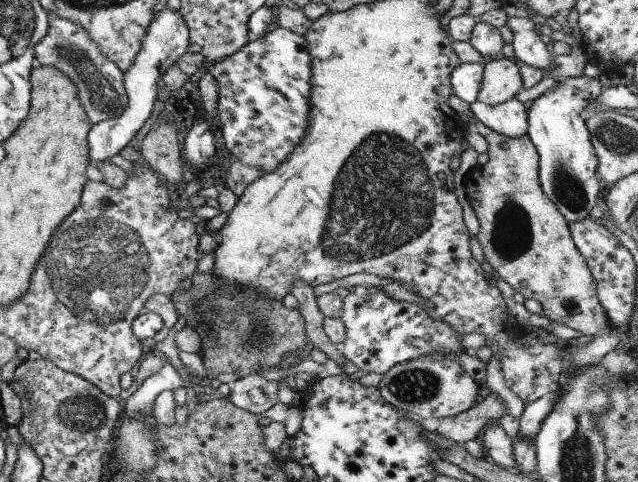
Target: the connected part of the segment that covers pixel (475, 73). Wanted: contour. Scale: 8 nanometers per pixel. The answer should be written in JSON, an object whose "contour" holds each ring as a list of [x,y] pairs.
{"contour":[[[460,64],[456,67],[451,73],[453,94],[470,104],[478,100],[483,67],[482,64]]]}

